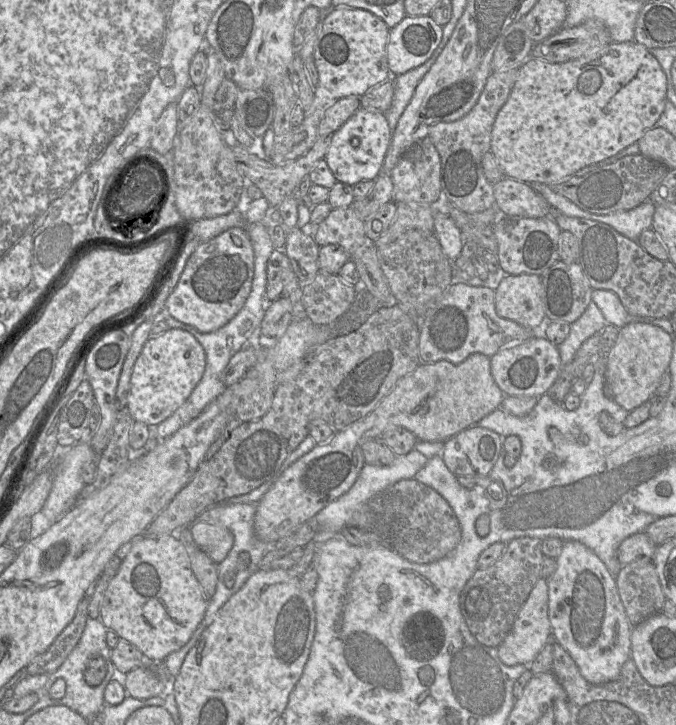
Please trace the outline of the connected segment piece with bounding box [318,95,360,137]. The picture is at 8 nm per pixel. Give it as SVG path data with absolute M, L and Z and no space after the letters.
M354 95L330 103L318 125L318 136L331 137L359 108L360 97Z

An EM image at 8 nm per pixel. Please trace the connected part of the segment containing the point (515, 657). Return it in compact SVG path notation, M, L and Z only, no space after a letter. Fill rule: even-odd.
M540 578L518 612L511 630L497 647L498 657L504 665L529 665L552 637L548 616L548 601L548 580Z

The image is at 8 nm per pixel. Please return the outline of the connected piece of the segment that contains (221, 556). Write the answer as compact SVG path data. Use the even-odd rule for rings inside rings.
M195 521L190 530L196 544L216 563L221 563L231 551L234 536L225 527Z

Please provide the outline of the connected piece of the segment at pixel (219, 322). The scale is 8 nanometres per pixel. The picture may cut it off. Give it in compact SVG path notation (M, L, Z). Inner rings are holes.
M230 228L215 238L200 243L188 259L173 292L166 301L166 311L175 319L193 326L202 333L214 332L225 326L242 309L252 287L254 249L245 228Z

